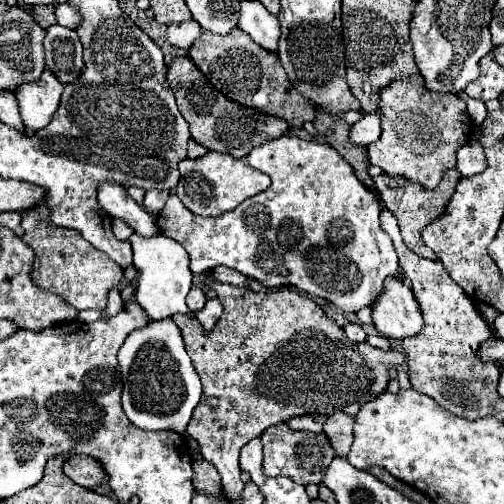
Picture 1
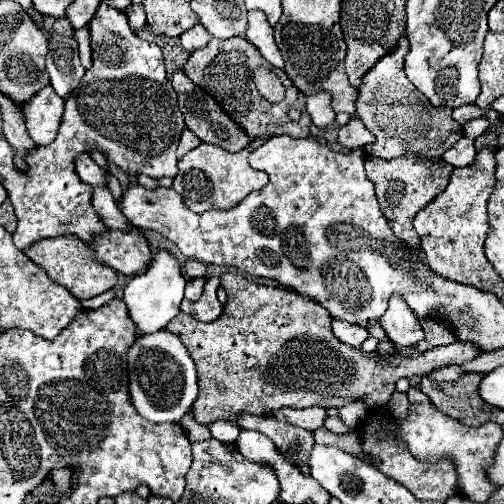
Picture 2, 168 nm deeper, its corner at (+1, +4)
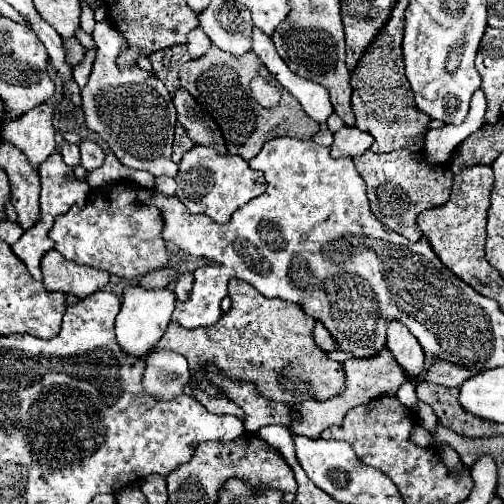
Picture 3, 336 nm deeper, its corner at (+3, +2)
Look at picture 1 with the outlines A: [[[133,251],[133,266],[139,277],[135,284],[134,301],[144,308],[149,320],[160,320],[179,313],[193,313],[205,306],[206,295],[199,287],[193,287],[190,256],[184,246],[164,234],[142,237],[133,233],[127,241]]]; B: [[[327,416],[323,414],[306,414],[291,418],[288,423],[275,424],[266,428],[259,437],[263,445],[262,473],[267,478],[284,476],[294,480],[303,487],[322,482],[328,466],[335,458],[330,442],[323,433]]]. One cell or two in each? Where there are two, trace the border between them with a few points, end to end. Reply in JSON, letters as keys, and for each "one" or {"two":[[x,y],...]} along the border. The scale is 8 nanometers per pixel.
{"A":{"two":[[192,286],[187,291],[184,299],[186,307],[190,312]]},"B":{"two":[[288,423],[287,425],[293,429],[322,433]]}}

